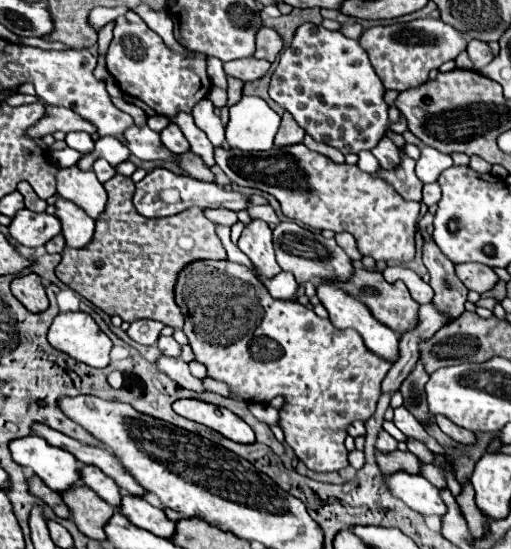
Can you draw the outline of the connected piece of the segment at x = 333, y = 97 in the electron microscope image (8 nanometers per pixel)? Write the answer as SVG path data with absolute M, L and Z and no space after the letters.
M302 24L296 30L290 48L280 56L268 88L270 98L290 112L306 134L316 142L338 148L342 154L372 150L386 136L390 122L384 92L386 88L358 40L314 24Z

